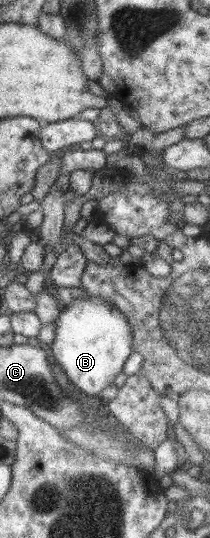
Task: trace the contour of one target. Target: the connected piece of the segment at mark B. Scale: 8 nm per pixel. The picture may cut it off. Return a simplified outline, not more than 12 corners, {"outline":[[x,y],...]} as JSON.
{"outline":[[100,298],[54,320],[51,356],[83,396],[122,372],[133,339]]}

